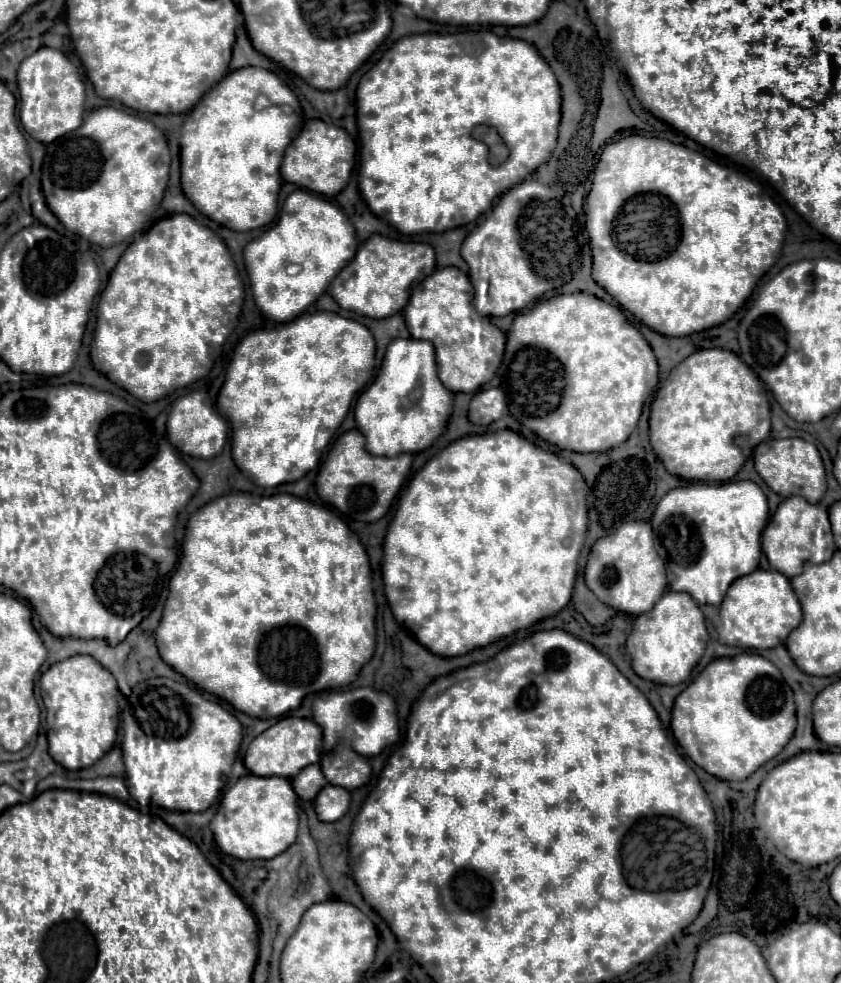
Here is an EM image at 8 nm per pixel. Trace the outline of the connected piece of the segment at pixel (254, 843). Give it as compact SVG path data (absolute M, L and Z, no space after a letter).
M244 775L230 787L220 801L218 813L210 821L216 845L236 859L272 859L284 853L298 833L298 797L288 779Z

